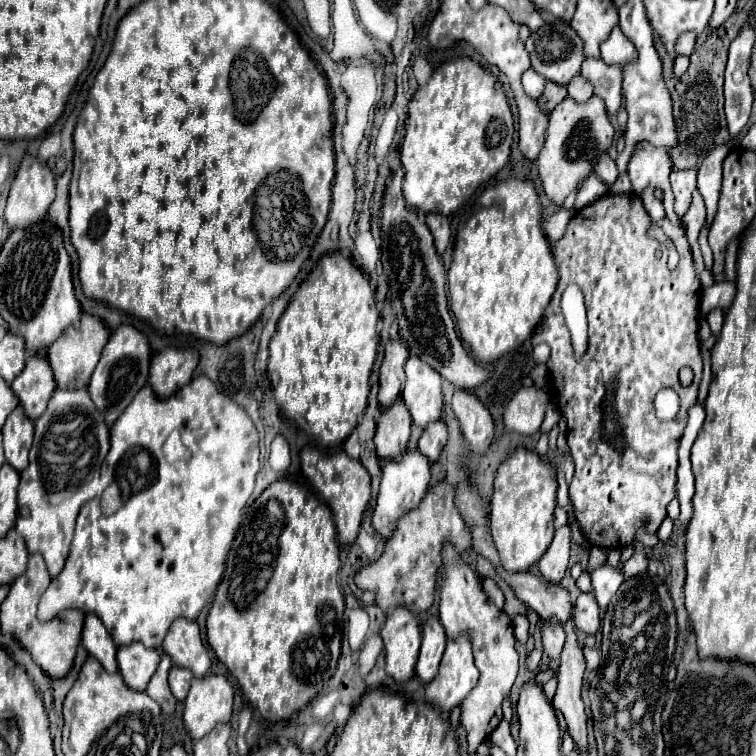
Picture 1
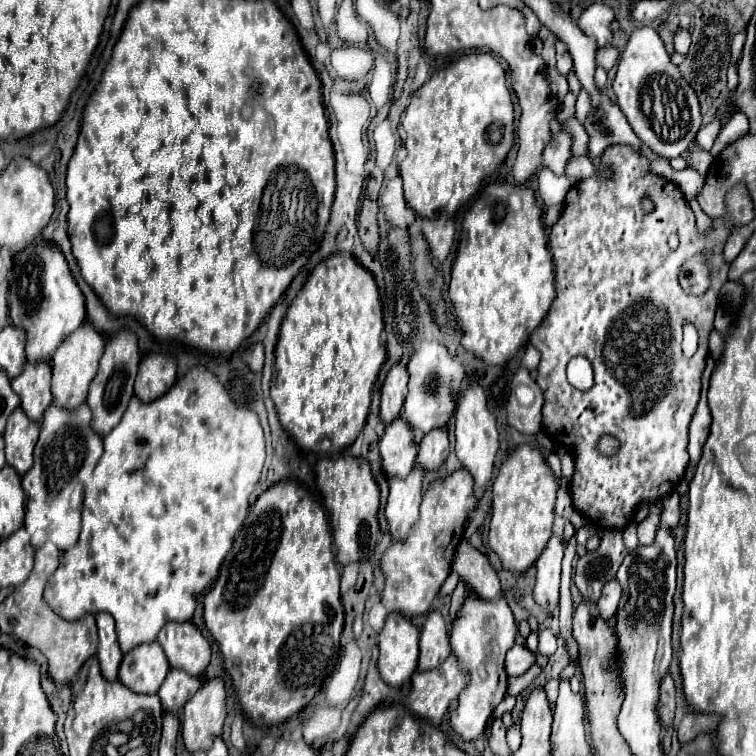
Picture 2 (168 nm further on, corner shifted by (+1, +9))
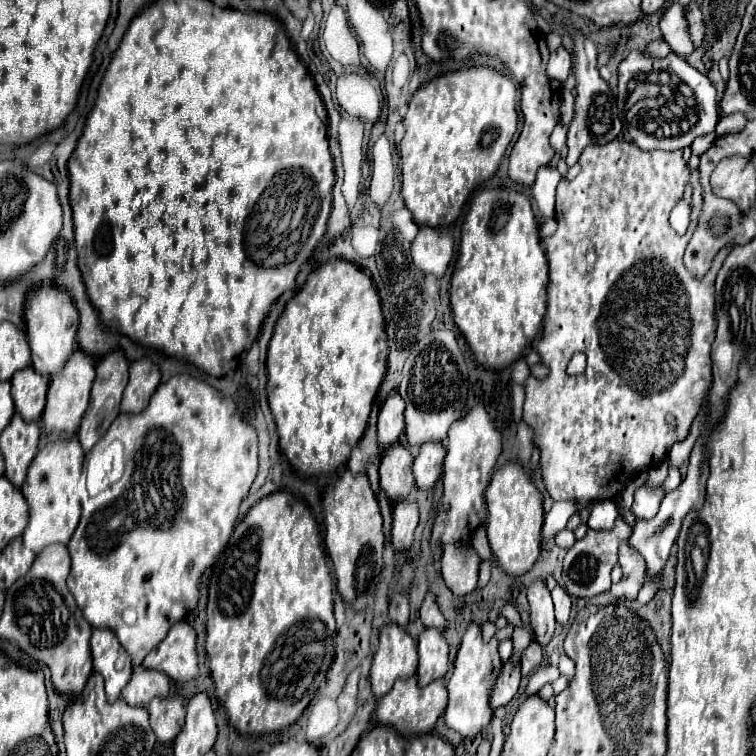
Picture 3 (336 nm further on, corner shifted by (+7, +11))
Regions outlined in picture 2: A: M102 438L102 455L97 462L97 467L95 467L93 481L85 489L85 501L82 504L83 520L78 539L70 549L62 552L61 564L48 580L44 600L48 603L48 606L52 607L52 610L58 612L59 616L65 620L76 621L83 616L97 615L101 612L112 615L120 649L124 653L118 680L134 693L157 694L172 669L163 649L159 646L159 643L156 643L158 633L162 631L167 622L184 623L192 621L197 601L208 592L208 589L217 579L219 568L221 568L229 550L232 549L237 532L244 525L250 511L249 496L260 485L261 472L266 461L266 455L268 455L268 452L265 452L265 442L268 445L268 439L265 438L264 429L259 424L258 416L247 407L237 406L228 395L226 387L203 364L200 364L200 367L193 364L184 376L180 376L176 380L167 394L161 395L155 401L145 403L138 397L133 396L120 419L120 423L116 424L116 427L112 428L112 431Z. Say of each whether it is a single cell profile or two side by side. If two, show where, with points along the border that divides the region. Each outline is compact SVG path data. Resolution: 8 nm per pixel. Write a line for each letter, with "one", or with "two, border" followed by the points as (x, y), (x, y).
A: two, border (155, 642), (137, 645), (124, 654)

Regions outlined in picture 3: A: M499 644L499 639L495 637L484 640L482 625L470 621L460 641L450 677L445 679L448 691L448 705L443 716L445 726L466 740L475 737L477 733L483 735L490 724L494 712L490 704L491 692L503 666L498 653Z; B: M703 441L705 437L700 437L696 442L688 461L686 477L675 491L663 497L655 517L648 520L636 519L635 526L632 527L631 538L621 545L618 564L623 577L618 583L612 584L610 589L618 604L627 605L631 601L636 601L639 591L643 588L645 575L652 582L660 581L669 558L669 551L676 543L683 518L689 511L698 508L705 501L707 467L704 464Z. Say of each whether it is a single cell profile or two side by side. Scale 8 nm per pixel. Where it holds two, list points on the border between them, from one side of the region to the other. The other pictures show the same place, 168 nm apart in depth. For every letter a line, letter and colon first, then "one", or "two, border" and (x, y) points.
A: one
B: two, border (628, 541), (628, 545), (643, 561), (643, 572), (645, 574)

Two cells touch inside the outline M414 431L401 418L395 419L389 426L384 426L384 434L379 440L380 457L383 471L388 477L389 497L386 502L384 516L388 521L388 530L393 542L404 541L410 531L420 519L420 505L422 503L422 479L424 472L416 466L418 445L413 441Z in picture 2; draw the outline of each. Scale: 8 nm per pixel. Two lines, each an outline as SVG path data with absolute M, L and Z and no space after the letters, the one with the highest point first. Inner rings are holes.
M401 418L384 426L384 434L379 440L383 471L388 478L404 478L416 467L418 445L413 441L414 431Z
M416 466L407 477L390 477L384 516L393 542L404 541L420 519L424 472Z

